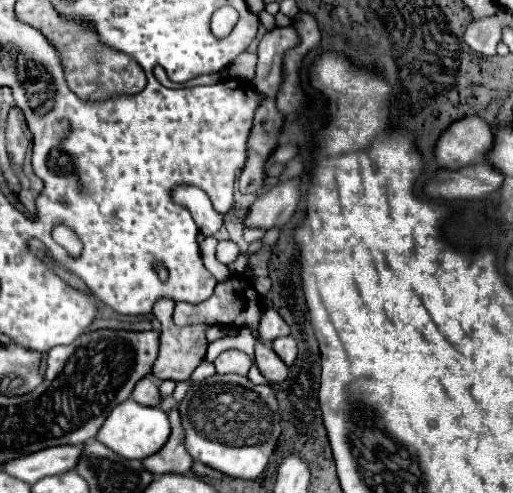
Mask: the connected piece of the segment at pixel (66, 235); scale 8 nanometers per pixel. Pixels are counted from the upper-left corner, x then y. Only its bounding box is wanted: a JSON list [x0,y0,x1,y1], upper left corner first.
[52,225,82,257]

